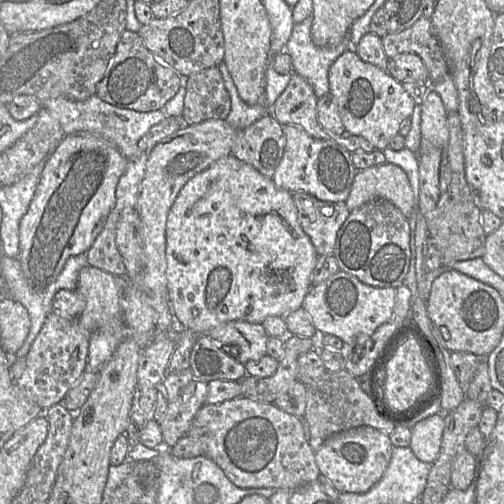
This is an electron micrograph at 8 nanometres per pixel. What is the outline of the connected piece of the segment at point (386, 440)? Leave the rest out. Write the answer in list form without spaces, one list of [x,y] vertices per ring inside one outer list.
[[[360,426],[327,439],[315,453],[320,474],[340,493],[366,493],[382,477],[392,457],[393,445],[388,434],[370,426]]]

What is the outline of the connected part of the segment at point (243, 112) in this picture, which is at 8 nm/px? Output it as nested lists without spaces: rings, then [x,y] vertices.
[[[222,61],[217,67],[221,72],[223,82],[231,101],[231,112],[229,112],[225,120],[235,130],[241,131],[263,116],[271,114],[271,110],[268,110],[264,104],[249,105],[245,103],[237,92],[237,88],[226,64]]]

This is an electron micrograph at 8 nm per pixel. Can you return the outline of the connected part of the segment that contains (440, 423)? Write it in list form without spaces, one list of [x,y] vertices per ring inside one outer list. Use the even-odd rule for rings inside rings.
[[[444,413],[421,420],[411,428],[410,448],[422,462],[432,464],[441,448],[444,431]]]

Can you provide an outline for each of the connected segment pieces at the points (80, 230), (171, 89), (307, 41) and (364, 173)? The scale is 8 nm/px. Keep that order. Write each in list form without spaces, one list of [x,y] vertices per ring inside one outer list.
[[[89,132],[65,135],[48,156],[29,208],[19,224],[18,259],[32,290],[45,291],[55,282],[71,256],[86,253],[91,247],[115,205],[116,187],[127,162],[114,145]]]
[[[125,30],[103,78],[96,86],[95,95],[120,108],[150,112],[163,110],[165,104],[177,93],[183,83],[183,77],[146,48],[138,33]]]
[[[313,17],[295,24],[286,44],[285,51],[291,56],[293,72],[305,78],[312,86],[317,98],[329,93],[329,69],[347,50],[354,49],[350,31],[337,46],[322,48],[316,46],[311,38]]]
[[[385,162],[357,170],[348,198],[349,211],[373,199],[392,202],[407,218],[414,210],[414,196],[405,171],[396,164]]]

